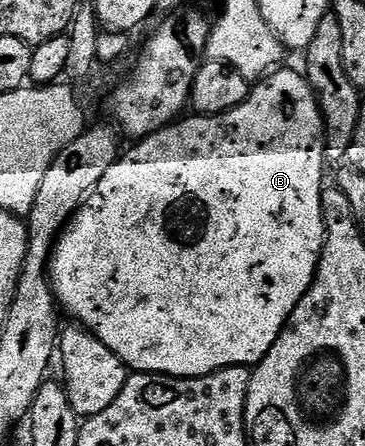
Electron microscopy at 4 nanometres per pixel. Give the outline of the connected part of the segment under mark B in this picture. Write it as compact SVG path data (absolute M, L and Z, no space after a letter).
M280 66L268 72L248 91L247 97L228 112L216 116L191 114L191 117L180 118L151 136L142 137L136 143L139 144L136 148L128 152L126 149L115 164L105 170L105 178L97 182L91 195L75 211L55 241L49 261L49 279L58 307L64 313L67 311L75 319L72 321L76 325L86 328L101 342L105 342L105 346L109 346L109 350L113 350L113 354L117 354L117 358L121 358L128 369L156 372L159 376L180 376L188 380L208 376L222 368L254 366L265 358L265 354L269 354L297 302L301 302L309 290L323 253L323 244L327 241L321 214L321 198L325 187L323 115L306 75L287 67Z

